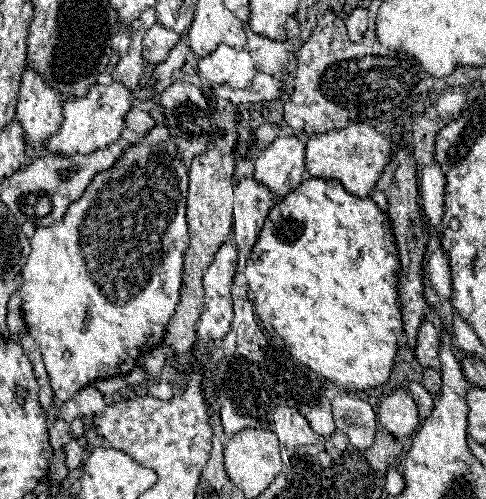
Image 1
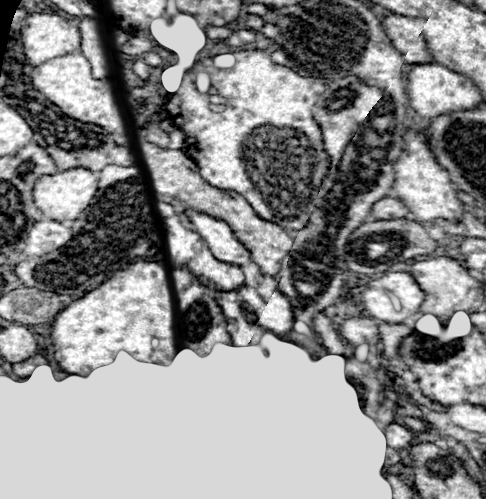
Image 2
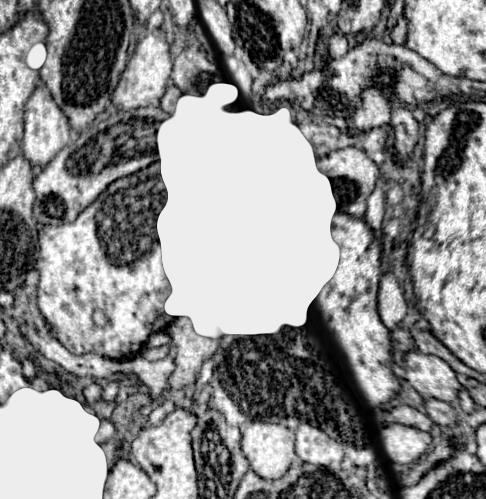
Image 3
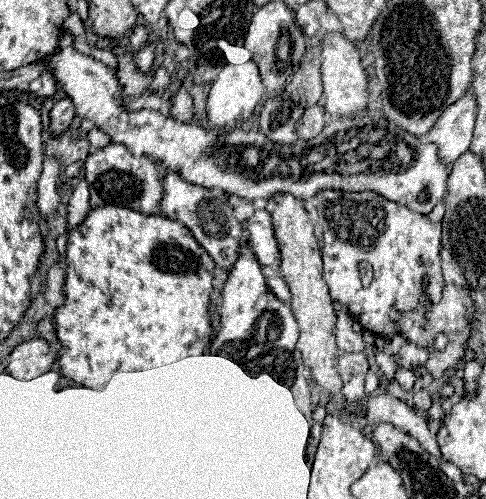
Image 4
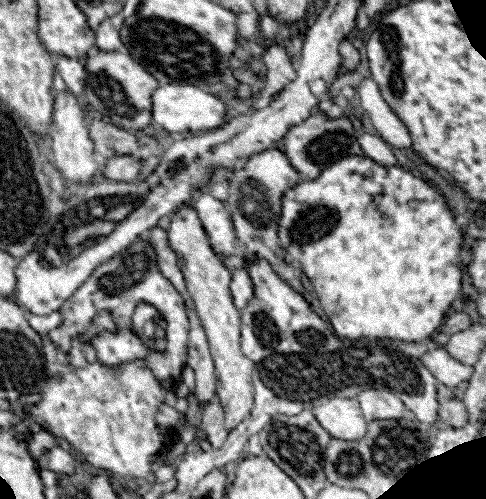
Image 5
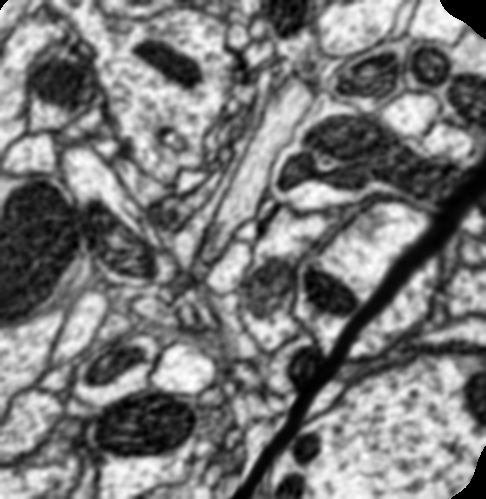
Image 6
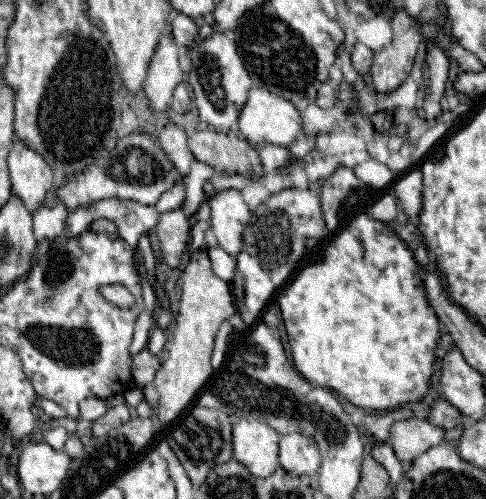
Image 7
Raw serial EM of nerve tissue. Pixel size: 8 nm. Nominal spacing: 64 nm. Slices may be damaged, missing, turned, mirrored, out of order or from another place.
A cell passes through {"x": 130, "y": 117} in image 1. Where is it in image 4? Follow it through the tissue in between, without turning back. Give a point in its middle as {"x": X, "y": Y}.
{"x": 313, "y": 120}

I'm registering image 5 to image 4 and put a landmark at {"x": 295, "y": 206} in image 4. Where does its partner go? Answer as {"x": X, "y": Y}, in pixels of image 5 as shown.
{"x": 170, "y": 219}

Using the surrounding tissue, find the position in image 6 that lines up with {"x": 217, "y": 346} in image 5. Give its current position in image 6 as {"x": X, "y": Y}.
{"x": 254, "y": 153}

